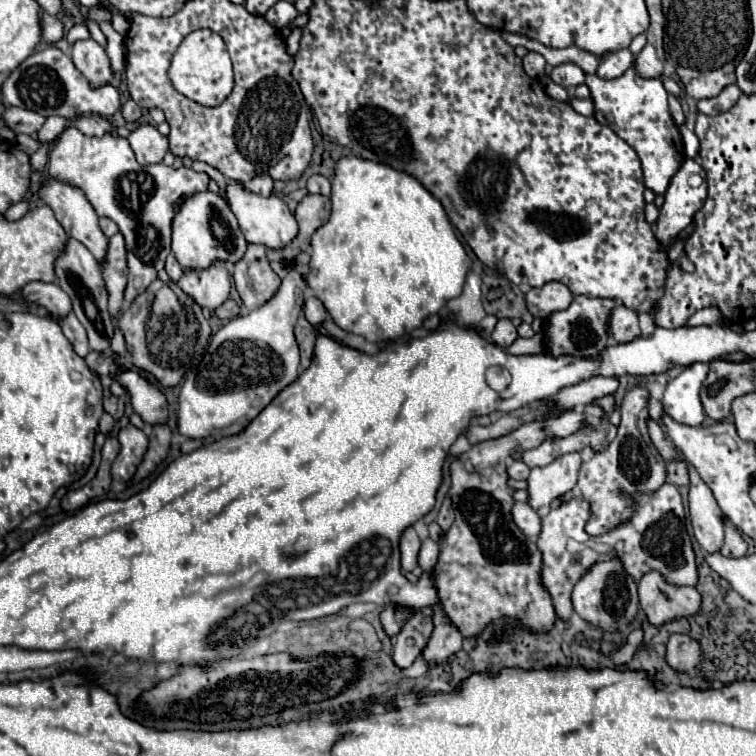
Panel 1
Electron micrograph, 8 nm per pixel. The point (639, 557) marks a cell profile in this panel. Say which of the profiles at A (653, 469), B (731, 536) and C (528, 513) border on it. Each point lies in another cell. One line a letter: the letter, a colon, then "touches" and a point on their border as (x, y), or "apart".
A: touches (617, 525)
B: apart
C: touches (540, 529)

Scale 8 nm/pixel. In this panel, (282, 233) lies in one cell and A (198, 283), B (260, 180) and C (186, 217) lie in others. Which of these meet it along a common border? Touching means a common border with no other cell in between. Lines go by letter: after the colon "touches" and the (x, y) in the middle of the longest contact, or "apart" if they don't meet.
A: apart
B: touches (256, 192)
C: touches (237, 222)

